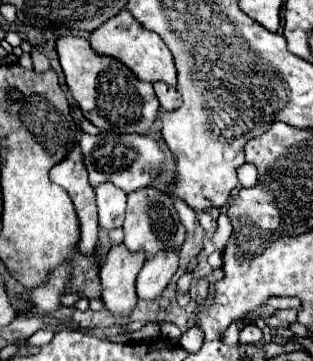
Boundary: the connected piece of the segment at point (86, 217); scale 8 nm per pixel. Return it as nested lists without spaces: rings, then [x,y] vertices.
[[[74,147],[74,151],[50,171],[50,179],[70,195],[76,207],[76,215],[80,221],[78,253],[92,255],[98,243],[98,215],[94,189],[88,183],[86,167],[82,163],[82,153],[78,151],[78,147]]]

